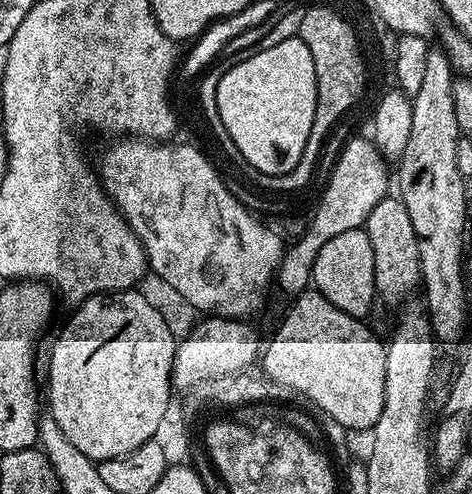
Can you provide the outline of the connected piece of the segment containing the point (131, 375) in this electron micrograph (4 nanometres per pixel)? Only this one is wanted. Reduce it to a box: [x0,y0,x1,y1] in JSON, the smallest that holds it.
[44,289,176,463]

